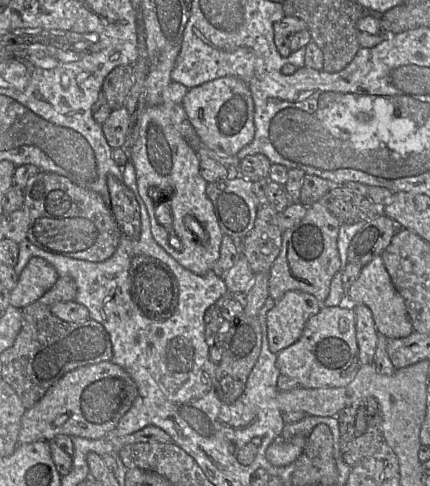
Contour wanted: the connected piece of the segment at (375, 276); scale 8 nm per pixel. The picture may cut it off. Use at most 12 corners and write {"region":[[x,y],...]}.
{"region":[[381,256],[346,293],[363,304],[378,334],[405,338],[414,332],[404,299]]}

